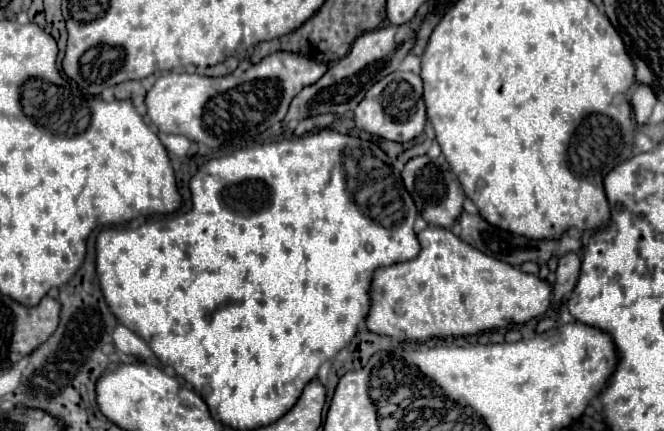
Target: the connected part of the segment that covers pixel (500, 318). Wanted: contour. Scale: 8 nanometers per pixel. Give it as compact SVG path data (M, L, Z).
M442 227L418 233L418 257L380 267L370 285L370 311L366 327L392 339L426 341L432 337L464 337L490 329L514 327L540 317L550 307L550 283L500 263Z

